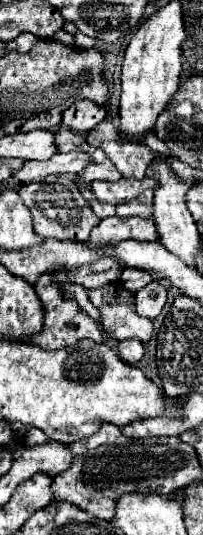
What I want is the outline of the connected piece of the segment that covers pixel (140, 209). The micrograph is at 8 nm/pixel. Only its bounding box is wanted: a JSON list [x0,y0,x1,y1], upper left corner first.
[117,191,153,219]

